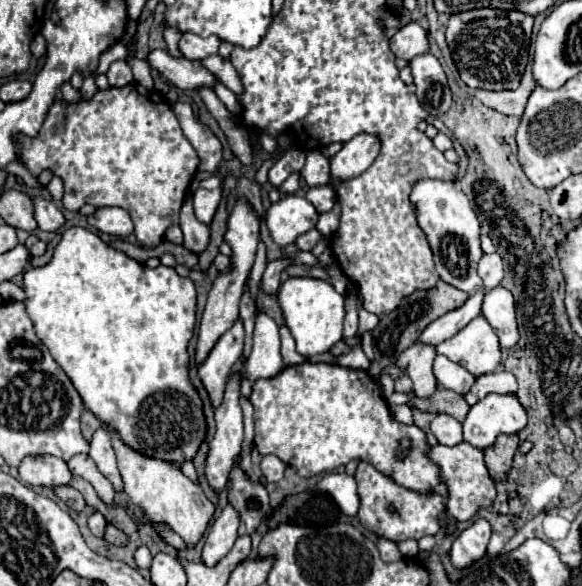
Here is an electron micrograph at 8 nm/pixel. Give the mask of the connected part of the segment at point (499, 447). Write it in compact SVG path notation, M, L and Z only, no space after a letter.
M498 435L496 443L484 451L484 461L494 481L506 479L516 449L518 449L518 435Z

